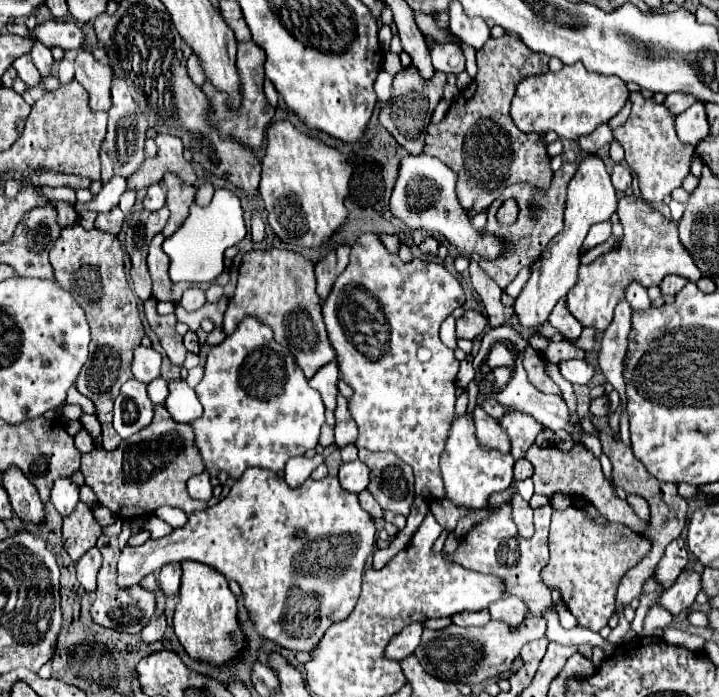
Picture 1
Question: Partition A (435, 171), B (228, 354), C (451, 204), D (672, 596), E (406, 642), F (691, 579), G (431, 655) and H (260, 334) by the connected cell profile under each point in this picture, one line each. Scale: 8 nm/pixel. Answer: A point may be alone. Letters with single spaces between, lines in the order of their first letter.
A C
B H
D F
E
G

